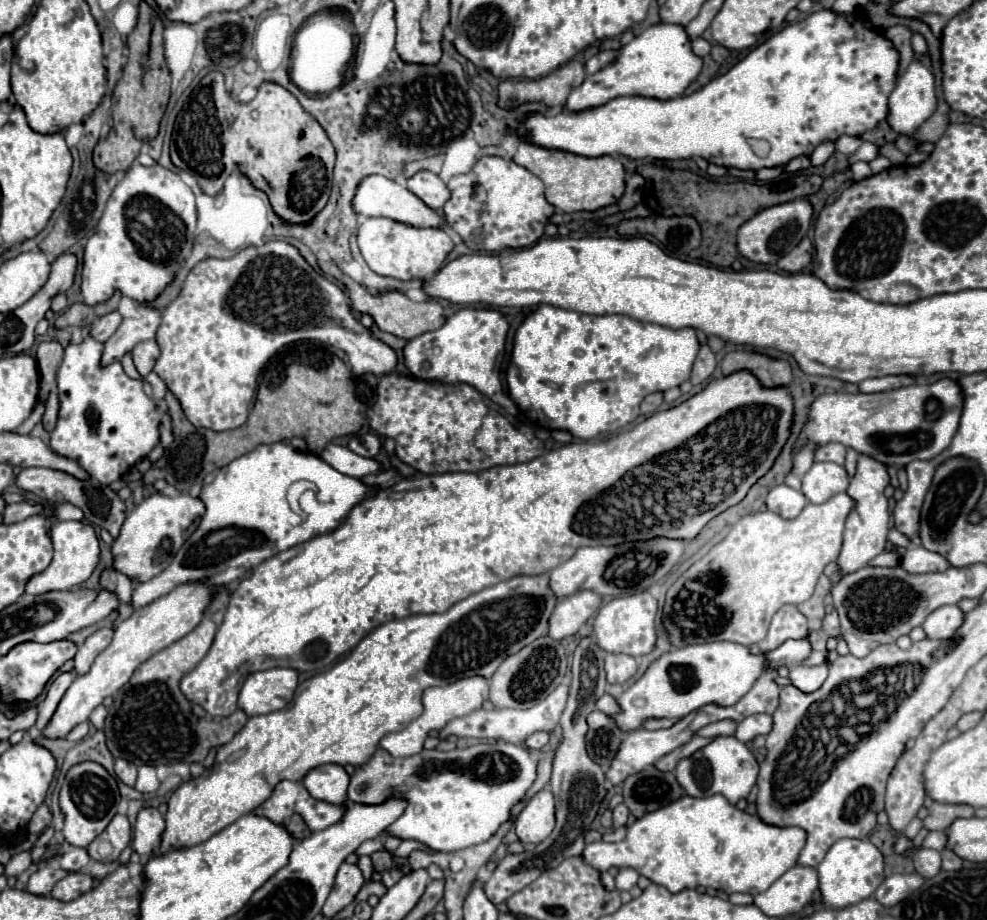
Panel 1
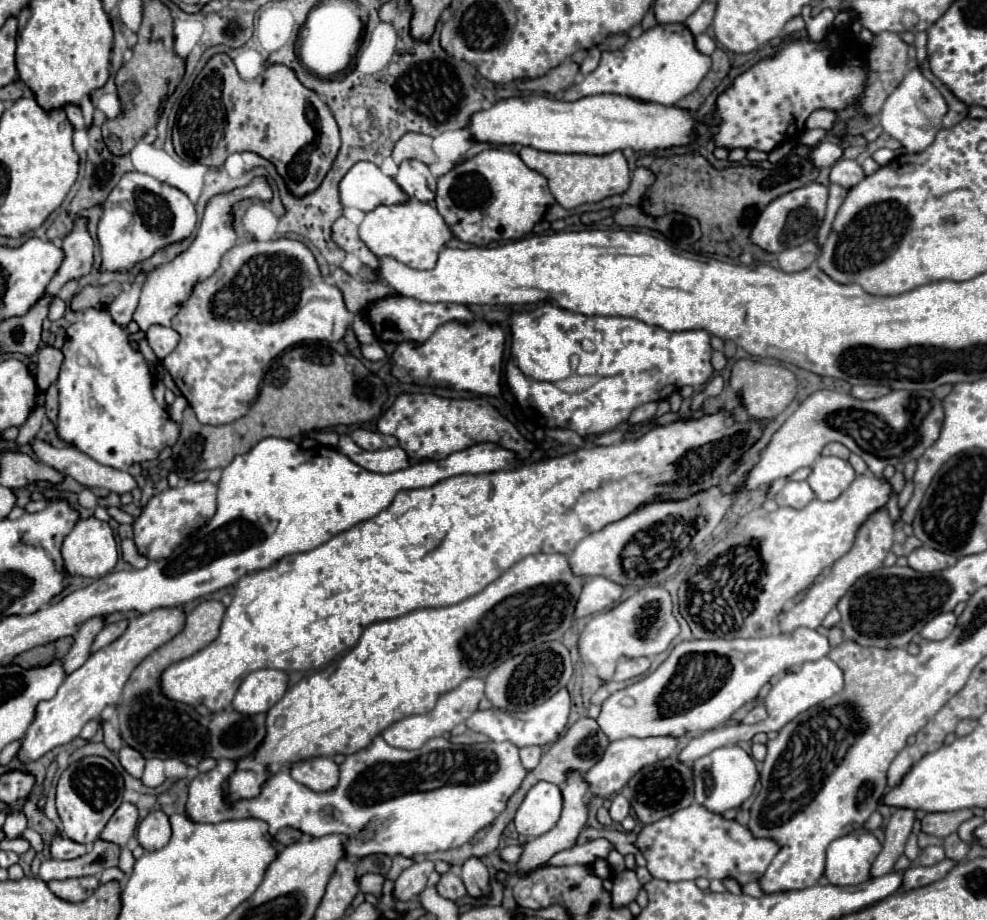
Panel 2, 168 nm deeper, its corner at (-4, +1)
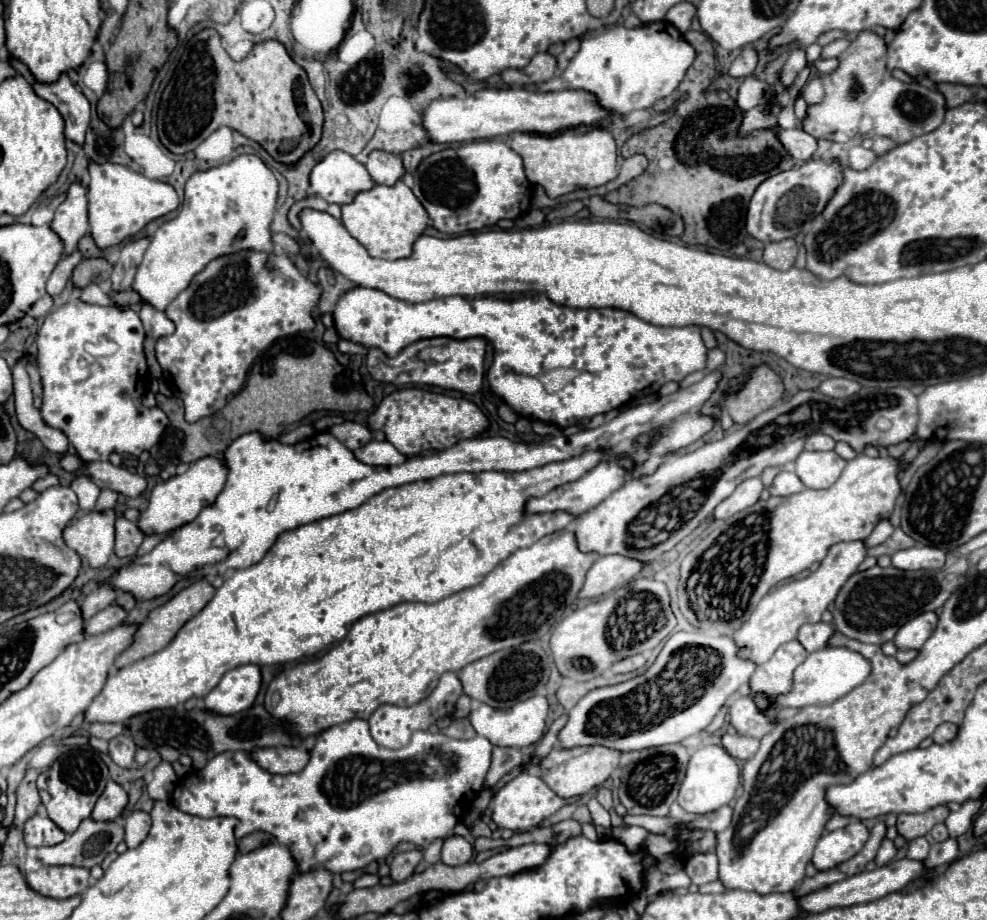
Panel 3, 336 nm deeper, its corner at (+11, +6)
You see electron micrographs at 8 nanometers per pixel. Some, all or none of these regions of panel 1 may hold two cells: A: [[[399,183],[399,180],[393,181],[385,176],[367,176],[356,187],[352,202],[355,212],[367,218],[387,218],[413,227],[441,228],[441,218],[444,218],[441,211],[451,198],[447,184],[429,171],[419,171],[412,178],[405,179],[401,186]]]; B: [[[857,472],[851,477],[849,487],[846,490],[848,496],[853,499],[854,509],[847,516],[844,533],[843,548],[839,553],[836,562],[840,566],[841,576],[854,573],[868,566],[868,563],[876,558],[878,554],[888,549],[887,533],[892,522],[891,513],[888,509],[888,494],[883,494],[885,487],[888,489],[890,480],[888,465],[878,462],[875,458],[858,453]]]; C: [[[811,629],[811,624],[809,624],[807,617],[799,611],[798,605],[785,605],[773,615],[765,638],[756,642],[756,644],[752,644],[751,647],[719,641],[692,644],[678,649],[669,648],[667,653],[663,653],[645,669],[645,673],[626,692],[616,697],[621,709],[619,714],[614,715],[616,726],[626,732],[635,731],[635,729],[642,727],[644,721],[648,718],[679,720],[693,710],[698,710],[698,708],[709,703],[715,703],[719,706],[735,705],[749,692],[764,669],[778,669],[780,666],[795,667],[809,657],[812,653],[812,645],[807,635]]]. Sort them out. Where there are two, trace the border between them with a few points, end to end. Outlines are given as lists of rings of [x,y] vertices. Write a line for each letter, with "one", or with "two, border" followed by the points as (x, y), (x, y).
A: two, border (404, 183), (413, 193), (440, 212)
B: one
C: two, border (806, 637), (788, 638), (765, 654), (753, 654), (749, 650), (750, 647)

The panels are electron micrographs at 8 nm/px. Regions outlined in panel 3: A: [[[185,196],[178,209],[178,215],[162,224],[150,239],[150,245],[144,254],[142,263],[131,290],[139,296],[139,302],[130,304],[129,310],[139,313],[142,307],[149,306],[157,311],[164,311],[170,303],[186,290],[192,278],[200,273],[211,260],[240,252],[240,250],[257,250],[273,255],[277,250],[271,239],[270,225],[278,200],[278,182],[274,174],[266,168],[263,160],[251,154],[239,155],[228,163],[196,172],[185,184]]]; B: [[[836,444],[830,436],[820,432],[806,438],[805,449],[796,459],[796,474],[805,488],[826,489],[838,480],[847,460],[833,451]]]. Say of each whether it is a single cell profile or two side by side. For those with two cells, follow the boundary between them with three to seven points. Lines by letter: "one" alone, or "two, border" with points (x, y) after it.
A: one
B: two, border (804, 449), (818, 450), (832, 451)

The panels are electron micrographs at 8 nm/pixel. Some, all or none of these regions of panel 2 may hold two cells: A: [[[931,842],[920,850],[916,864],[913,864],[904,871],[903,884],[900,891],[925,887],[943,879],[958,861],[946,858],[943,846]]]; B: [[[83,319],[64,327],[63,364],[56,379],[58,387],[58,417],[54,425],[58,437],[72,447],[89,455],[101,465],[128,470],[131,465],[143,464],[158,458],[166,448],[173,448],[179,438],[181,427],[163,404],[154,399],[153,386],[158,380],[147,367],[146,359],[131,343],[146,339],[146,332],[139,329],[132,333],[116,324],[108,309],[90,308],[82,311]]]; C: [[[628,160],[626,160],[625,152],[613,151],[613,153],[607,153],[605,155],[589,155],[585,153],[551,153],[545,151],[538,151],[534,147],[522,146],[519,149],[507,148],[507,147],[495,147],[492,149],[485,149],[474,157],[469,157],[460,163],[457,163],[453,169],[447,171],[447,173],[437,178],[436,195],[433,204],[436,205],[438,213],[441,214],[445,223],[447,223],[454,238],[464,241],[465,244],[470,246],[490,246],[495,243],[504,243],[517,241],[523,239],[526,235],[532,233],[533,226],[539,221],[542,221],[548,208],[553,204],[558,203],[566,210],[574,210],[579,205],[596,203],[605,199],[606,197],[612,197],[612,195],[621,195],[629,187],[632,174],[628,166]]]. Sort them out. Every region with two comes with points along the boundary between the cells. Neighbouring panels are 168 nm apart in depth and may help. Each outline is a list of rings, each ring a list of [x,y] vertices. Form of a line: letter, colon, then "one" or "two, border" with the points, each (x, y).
A: two, border (946, 858), (930, 865), (916, 864)
B: one
C: two, border (517, 149), (516, 151), (520, 158), (530, 168), (537, 170), (544, 177), (556, 201)

